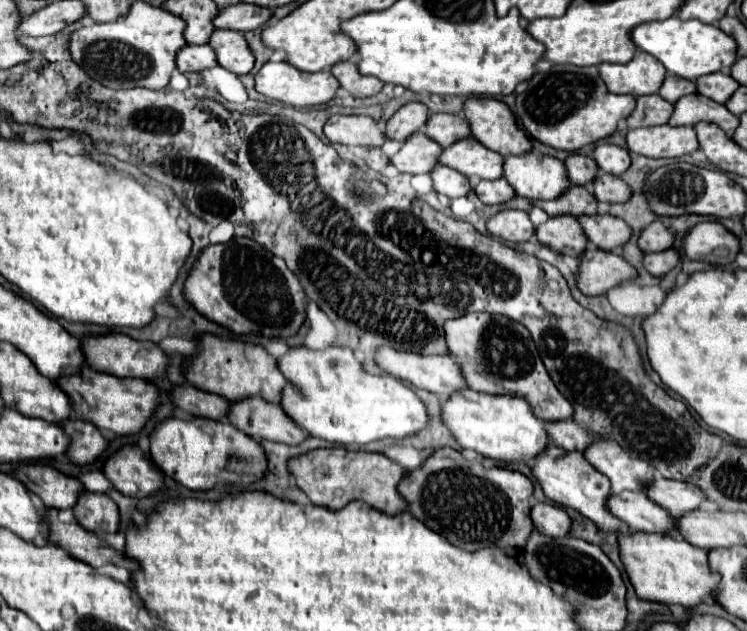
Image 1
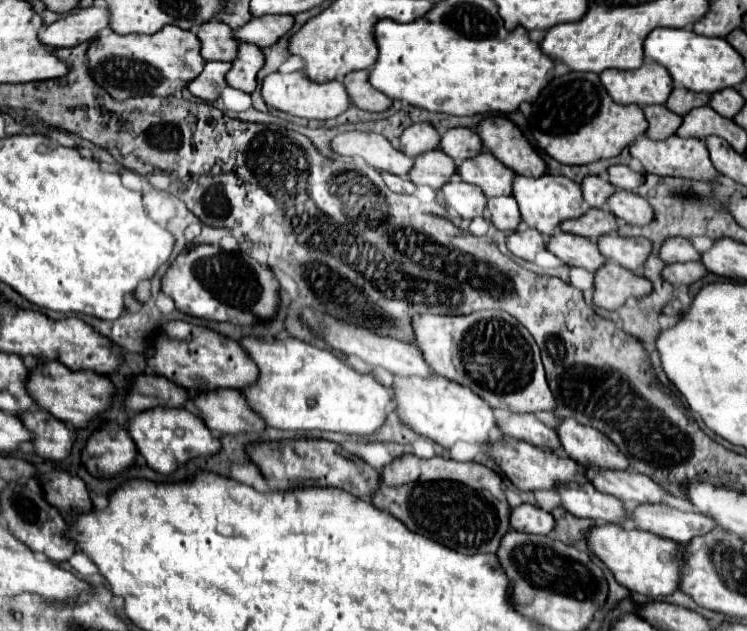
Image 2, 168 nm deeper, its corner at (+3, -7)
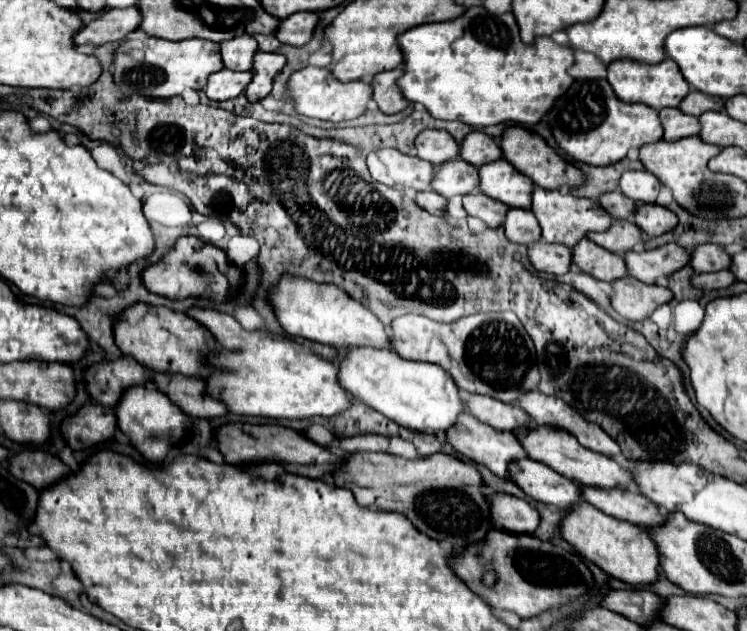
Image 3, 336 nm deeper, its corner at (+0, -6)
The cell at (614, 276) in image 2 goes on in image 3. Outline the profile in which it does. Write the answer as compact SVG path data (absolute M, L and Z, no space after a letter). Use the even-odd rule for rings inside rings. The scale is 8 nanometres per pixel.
M630 275L612 281L612 307L628 321L646 319L658 305L672 299L672 293L660 285L646 285Z

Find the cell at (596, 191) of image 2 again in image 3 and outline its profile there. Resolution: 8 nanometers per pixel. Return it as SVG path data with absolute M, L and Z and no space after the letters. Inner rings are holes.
M620 191L602 193L598 197L598 203L600 203L600 207L604 207L604 211L612 219L626 219L636 209L636 203L632 199L628 199L626 195L622 195Z

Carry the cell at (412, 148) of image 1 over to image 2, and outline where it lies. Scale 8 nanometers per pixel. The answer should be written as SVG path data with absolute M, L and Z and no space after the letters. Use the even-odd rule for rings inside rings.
M429 150L415 158L415 166L409 172L409 178L417 186L431 186L433 190L441 190L449 182L449 178L457 172L457 164L441 150Z

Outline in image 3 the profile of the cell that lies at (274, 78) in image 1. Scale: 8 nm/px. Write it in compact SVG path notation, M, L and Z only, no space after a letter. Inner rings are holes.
M304 67L290 75L290 79L286 83L286 95L290 97L290 101L294 103L294 109L300 115L338 123L338 121L356 119L358 115L364 113L366 103L370 101L370 95L372 95L372 87L364 81L350 81L350 83L336 81L328 69Z

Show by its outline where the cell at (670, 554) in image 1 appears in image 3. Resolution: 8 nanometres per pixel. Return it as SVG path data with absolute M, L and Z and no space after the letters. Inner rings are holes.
M586 501L580 503L580 511L568 511L568 519L564 519L564 539L572 543L582 557L628 585L650 585L660 579L660 553L650 533L638 525L606 515Z

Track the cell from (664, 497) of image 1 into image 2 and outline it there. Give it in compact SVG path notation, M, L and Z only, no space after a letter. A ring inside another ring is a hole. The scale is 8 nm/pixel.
M585 468L589 472L589 482L599 492L605 492L609 496L617 496L619 500L631 502L631 504L653 504L663 502L663 496L667 494L659 484L655 484L649 476L637 474L637 472L597 472L597 468Z

